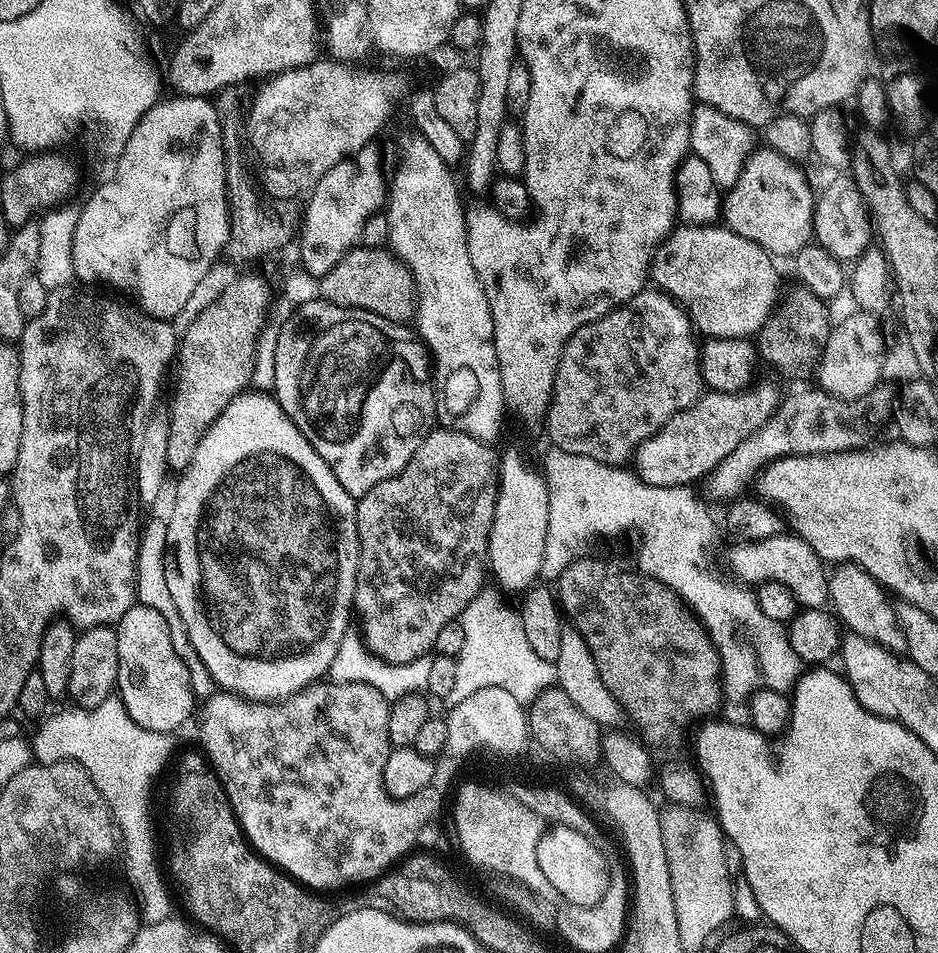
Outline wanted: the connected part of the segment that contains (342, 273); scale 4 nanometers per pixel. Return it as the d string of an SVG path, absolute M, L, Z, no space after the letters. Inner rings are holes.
M357 246L345 254L342 259L322 277L319 277L320 292L325 301L343 308L357 308L378 314L382 318L394 321L395 324L407 325L414 316L414 285L408 267L399 260L387 247L366 248Z

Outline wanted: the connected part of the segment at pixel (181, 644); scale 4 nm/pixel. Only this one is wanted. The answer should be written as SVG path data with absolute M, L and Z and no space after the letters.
M160 516L160 518L152 518L149 521L147 519L141 527L139 552L136 555L137 603L149 606L149 608L158 611L158 613L162 615L162 618L166 619L174 650L177 651L178 656L182 658L183 665L186 666L187 674L190 675L190 686L193 695L198 698L206 698L210 696L215 689L212 675L206 670L205 663L198 658L193 644L189 642L185 624L182 623L180 616L177 614L177 607L174 606L174 600L170 597L170 590L167 589L166 585L164 550L167 529L167 519L162 516Z

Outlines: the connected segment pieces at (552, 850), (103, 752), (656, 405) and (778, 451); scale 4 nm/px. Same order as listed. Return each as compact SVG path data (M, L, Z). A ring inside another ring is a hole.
M552 826L536 841L536 861L538 870L546 874L550 886L554 886L557 897L563 903L578 908L593 908L606 894L608 885L609 861L604 860L605 853L572 828Z
M110 698L102 702L102 706L72 706L69 709L69 712L60 712L52 717L49 715L39 721L40 729L30 736L35 763L73 760L84 768L93 780L104 807L110 810L120 834L124 872L132 883L131 891L138 901L139 911L148 918L163 917L168 908L168 888L160 873L162 856L156 853L156 832L152 829L152 816L148 813L148 799L152 796L152 783L156 775L172 756L173 737L166 732L138 726L118 698Z
M659 290L640 292L625 304L616 305L601 320L582 326L566 342L558 362L548 415L543 423L552 439L551 447L613 466L624 462L620 460L631 461L643 440L649 440L671 416L686 410L702 395L705 383L700 373L701 347L687 312Z
M884 387L873 388L862 400L839 400L819 390L785 395L769 420L708 473L706 480L712 483L713 494L723 502L737 499L743 493L740 491L759 477L764 465L784 456L825 456L827 452L863 449L869 443L872 427L893 415L894 392Z

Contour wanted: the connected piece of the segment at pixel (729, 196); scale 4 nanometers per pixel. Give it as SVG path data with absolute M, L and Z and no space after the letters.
M767 146L757 147L748 156L742 166L742 172L735 185L727 189L722 200L722 224L731 232L738 233L742 238L754 242L762 250L773 257L795 257L813 239L812 215L816 209L814 188L808 185L804 172L799 163L790 161Z

